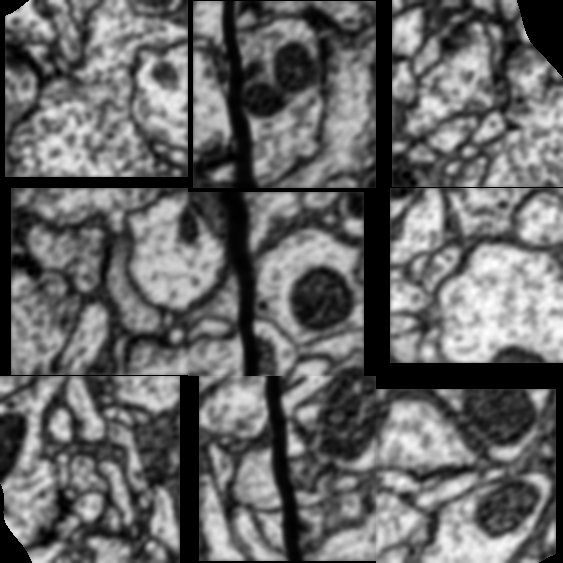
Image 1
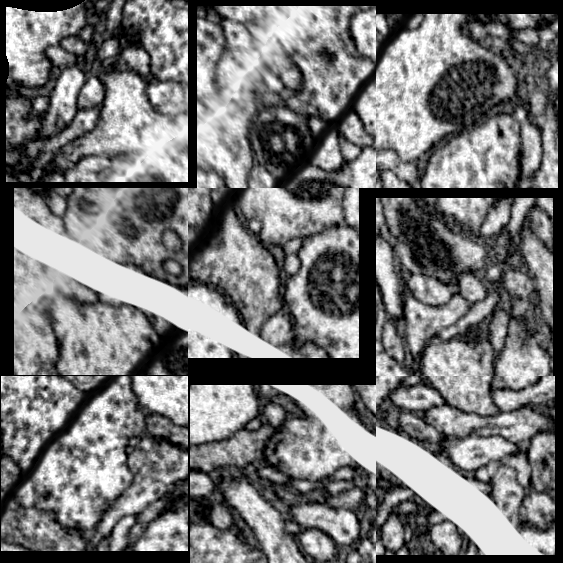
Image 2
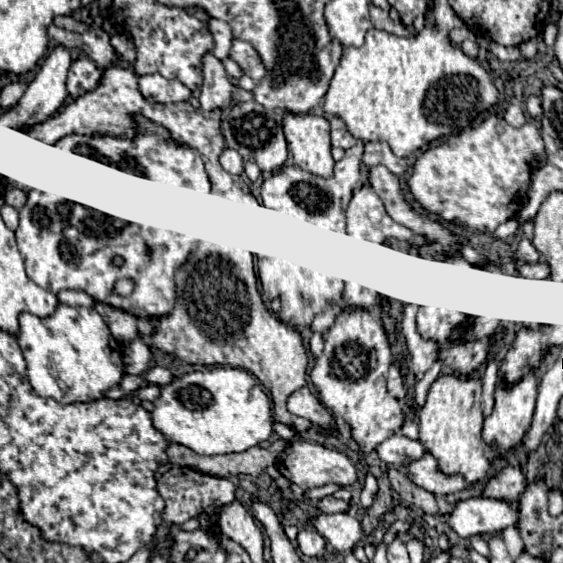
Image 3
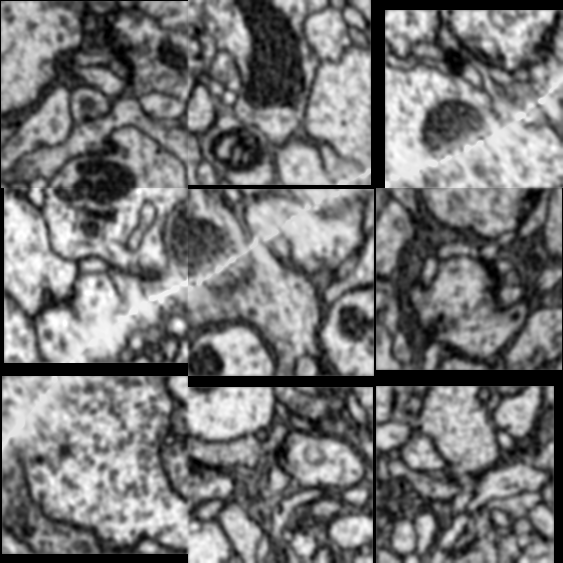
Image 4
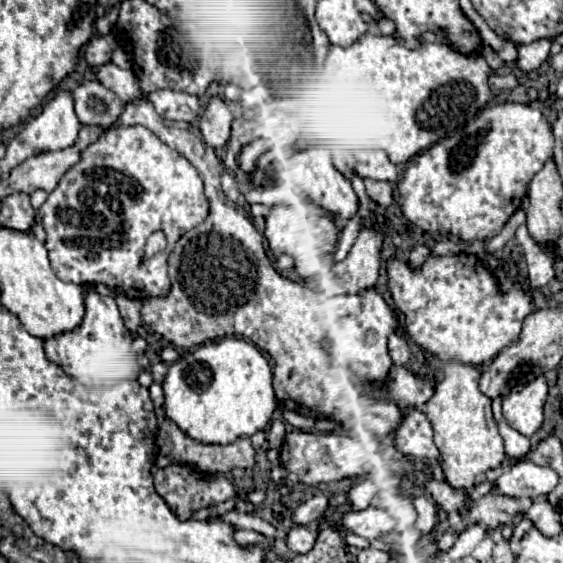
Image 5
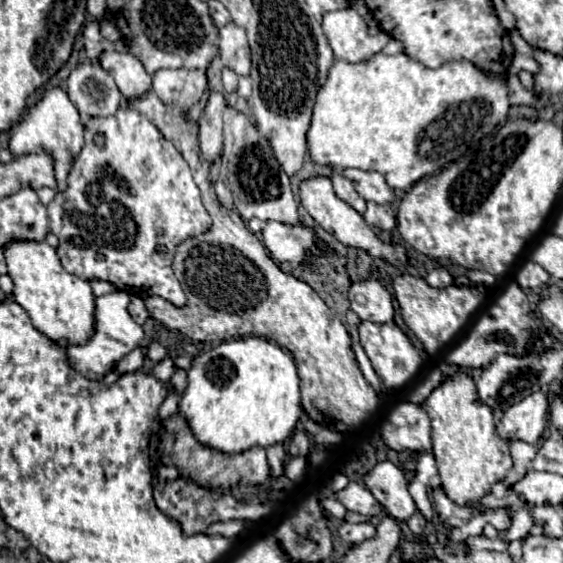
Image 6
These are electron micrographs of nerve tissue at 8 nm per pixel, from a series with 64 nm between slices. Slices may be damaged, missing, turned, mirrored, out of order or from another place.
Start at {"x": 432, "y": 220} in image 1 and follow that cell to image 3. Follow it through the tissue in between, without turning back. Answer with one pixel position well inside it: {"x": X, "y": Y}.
{"x": 309, "y": 136}

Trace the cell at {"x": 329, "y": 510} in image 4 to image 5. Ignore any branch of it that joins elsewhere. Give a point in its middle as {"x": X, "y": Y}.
{"x": 306, "y": 513}

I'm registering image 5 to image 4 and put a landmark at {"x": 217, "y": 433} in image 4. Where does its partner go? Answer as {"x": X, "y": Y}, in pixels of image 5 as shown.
{"x": 212, "y": 437}

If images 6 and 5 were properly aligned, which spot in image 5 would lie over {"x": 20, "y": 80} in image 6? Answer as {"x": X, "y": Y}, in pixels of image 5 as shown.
{"x": 29, "y": 96}

